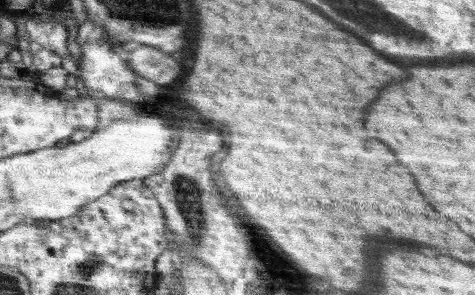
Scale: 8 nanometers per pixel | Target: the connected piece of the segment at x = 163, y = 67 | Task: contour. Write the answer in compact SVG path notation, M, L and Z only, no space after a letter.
M132 45L132 51L128 55L128 64L138 76L146 80L152 80L160 85L172 83L182 67L164 51L158 49L146 49L145 45Z

